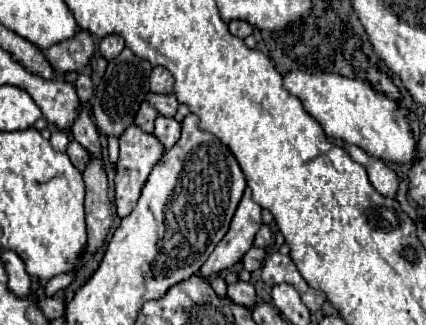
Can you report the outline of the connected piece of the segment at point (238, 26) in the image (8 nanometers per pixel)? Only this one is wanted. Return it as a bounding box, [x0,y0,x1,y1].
[229,20,253,38]

